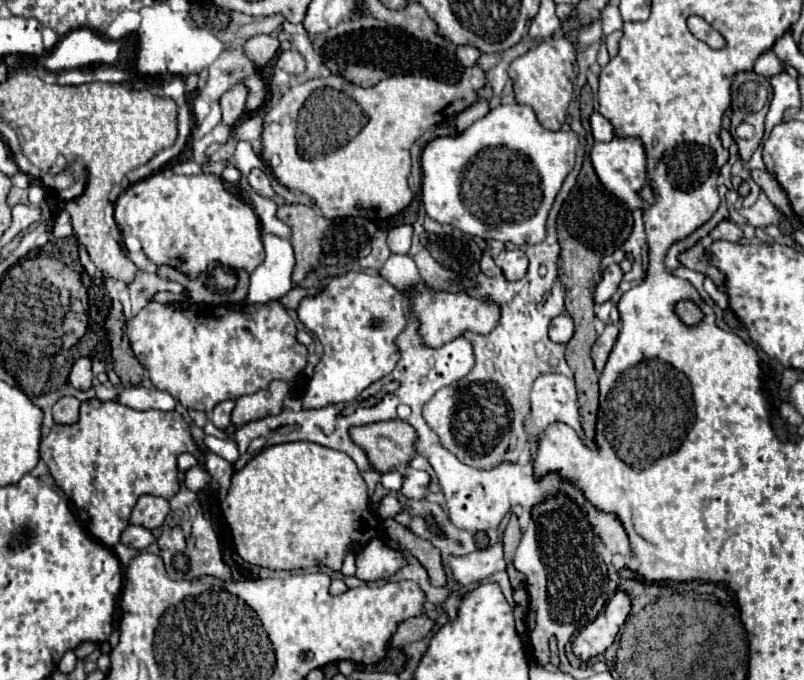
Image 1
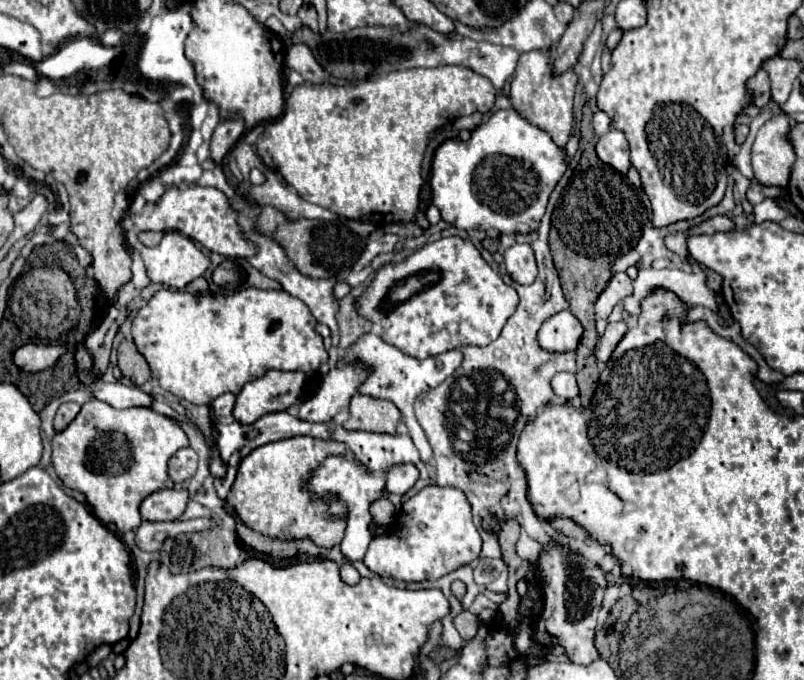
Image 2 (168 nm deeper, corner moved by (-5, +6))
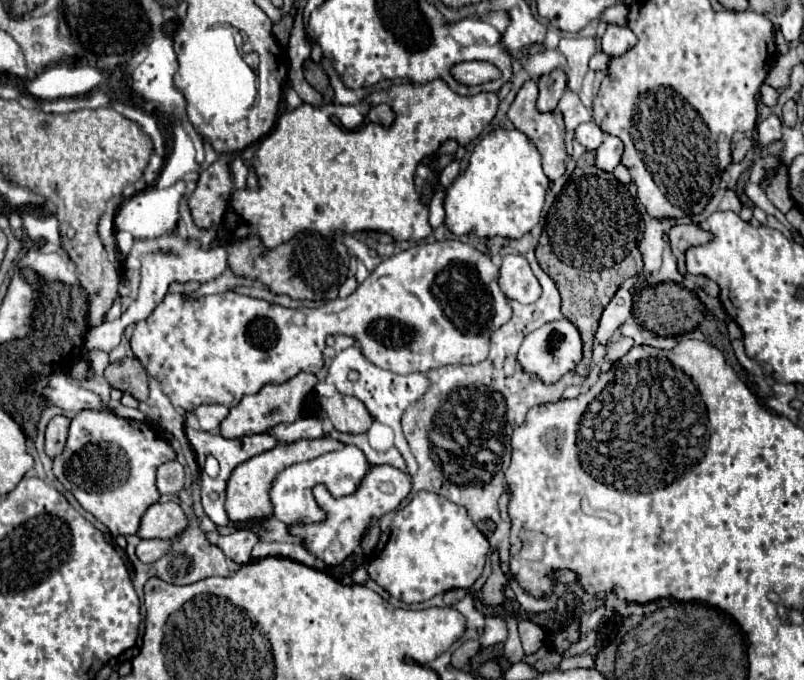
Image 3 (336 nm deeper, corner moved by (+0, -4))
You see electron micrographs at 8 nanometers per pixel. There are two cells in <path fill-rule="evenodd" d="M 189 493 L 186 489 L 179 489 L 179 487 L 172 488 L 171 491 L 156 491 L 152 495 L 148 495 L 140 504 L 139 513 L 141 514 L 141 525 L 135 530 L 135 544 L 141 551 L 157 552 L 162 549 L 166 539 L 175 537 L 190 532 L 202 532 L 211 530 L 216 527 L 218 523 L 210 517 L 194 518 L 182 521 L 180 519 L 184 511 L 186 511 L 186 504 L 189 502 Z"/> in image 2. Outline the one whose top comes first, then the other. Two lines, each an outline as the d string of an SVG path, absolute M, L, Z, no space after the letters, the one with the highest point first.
M179 487L172 488L171 491L156 491L148 495L140 504L139 513L141 522L170 522L179 520L186 504L189 502L189 493L186 489Z
M210 517L194 518L185 521L176 520L170 522L141 522L135 530L135 544L141 551L157 552L162 549L166 539L190 532L202 532L211 530L218 523Z

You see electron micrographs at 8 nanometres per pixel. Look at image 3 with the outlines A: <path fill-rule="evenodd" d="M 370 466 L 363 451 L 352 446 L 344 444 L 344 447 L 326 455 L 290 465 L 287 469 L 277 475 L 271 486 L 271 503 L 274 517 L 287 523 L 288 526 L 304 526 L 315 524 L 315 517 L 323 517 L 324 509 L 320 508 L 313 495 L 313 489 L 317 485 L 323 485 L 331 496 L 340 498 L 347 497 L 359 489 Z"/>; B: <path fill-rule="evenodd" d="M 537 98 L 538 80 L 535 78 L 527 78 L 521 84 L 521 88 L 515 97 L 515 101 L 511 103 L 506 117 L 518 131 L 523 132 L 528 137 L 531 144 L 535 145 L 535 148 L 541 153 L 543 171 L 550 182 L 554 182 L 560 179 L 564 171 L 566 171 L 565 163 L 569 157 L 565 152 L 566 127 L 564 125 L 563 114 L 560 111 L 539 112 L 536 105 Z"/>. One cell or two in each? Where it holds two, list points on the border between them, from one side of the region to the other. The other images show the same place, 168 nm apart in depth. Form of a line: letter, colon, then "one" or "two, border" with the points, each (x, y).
A: one
B: one

